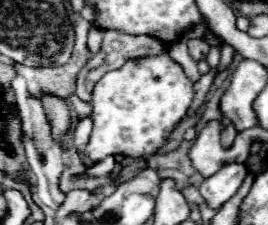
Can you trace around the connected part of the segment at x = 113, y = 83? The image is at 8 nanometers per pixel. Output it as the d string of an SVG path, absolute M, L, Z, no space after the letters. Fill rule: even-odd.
M168 54L130 58L122 68L104 74L92 90L94 130L86 144L86 154L92 160L102 160L110 154L148 160L164 146L176 124L184 120L194 98L192 86L180 64L172 62Z

